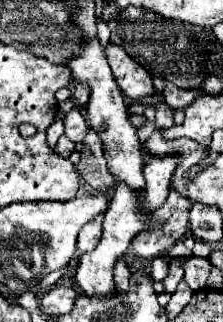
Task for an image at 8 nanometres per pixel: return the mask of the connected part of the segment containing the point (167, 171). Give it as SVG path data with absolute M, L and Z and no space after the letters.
M147 156L145 164L143 164L143 174L147 180L147 188L141 194L135 194L133 190L129 190L123 182L117 184L115 194L109 202L109 208L105 212L105 222L103 222L103 238L99 240L99 244L95 246L95 250L85 252L79 256L77 260L77 272L75 272L75 282L81 288L81 292L85 296L99 296L99 298L109 298L111 290L113 290L113 266L115 260L125 254L125 250L129 248L129 242L143 230L143 216L147 216L149 212L153 212L155 208L159 208L169 192L169 180L173 170L177 168L177 158L175 156L163 156L163 158L153 158Z

